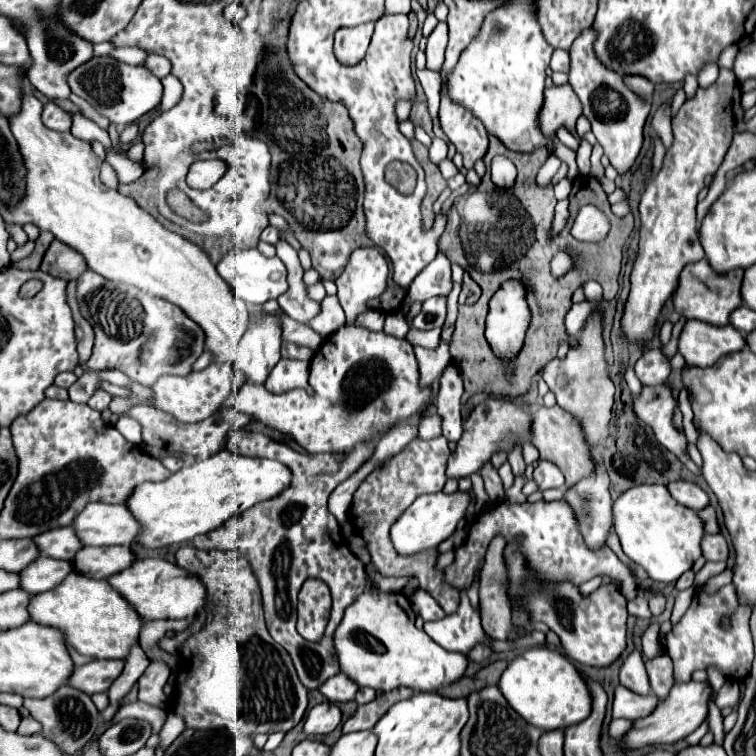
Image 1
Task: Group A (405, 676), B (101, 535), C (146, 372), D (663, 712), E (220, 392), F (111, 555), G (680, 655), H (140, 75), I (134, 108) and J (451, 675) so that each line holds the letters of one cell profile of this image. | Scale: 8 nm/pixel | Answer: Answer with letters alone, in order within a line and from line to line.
A J
B
C
D
E
F
G
H I

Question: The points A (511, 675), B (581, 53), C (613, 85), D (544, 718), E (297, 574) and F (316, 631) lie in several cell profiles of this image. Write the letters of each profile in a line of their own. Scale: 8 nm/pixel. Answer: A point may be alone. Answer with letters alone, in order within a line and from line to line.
A D
B C
E
F

